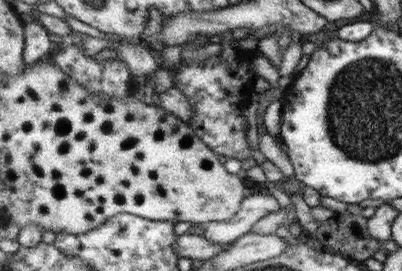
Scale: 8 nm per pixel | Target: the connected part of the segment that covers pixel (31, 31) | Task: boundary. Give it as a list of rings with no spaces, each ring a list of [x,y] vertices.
[[[36,17],[32,22],[24,24],[23,33],[26,35],[24,60],[27,65],[46,59],[54,52],[56,47],[49,31]]]

